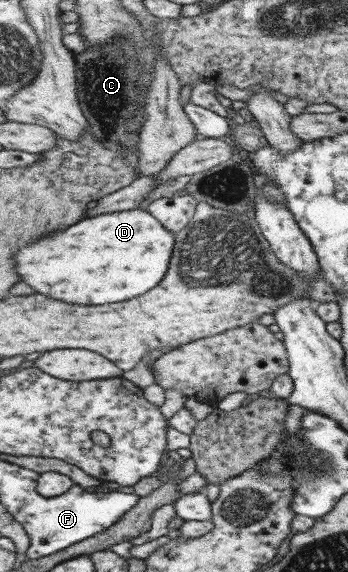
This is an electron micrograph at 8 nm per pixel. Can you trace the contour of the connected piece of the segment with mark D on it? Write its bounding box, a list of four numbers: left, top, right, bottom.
[18,208,176,306]

